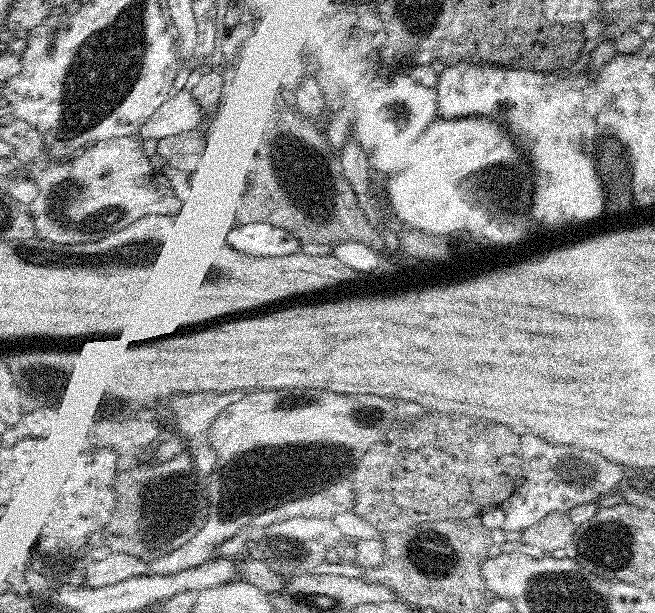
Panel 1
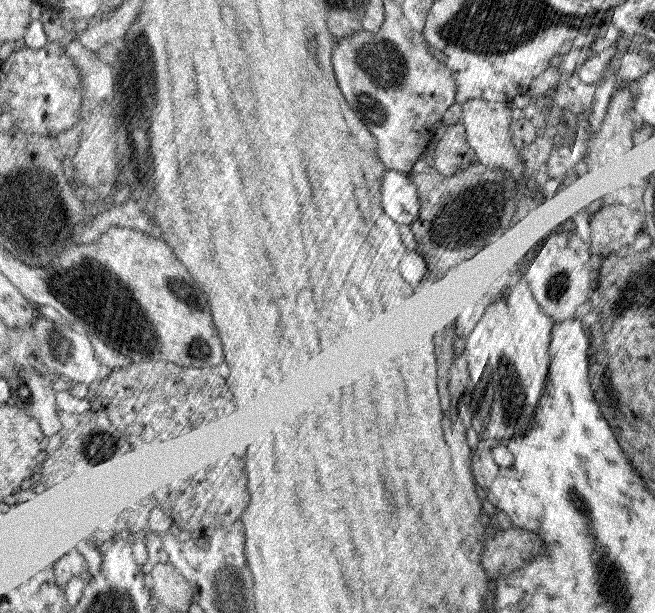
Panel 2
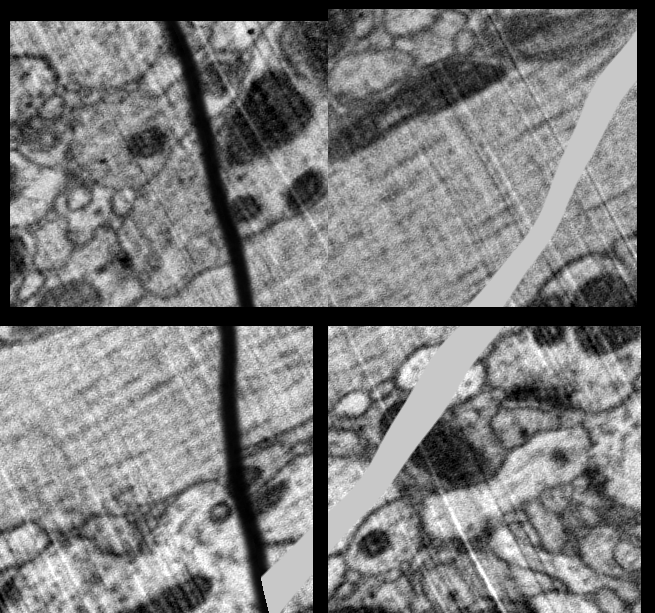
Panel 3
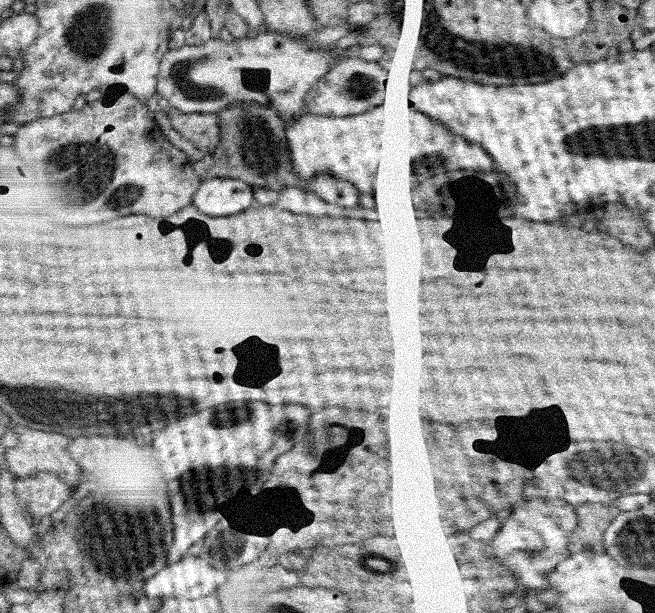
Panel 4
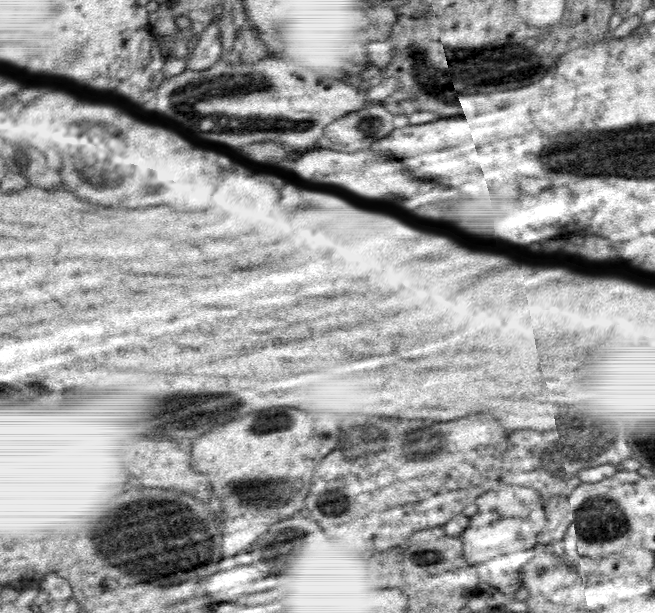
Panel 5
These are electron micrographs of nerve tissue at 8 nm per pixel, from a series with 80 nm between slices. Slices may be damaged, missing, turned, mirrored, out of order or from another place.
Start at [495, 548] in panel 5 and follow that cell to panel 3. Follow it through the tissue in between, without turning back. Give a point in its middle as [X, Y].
[82, 221]

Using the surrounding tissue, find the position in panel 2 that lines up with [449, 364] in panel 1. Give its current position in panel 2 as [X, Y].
[291, 430]

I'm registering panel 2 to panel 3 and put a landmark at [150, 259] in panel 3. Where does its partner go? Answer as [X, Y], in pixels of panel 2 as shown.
[212, 509]

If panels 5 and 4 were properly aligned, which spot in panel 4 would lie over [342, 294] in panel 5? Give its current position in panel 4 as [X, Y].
[308, 295]

